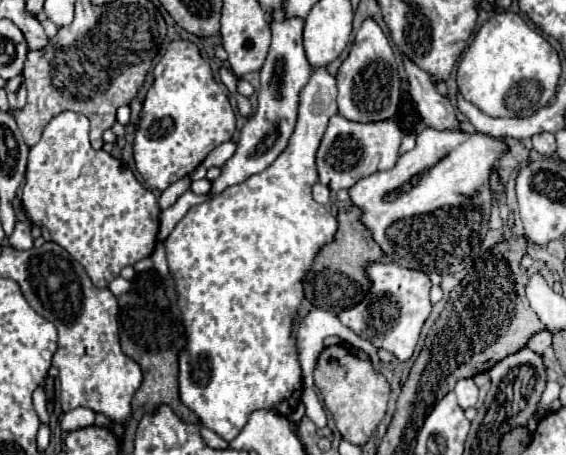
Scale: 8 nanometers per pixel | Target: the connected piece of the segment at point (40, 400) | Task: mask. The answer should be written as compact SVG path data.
M38 386L36 392L32 394L32 402L34 402L34 410L36 414L40 416L42 422L48 422L48 410L46 410L46 394L44 394L44 388Z

